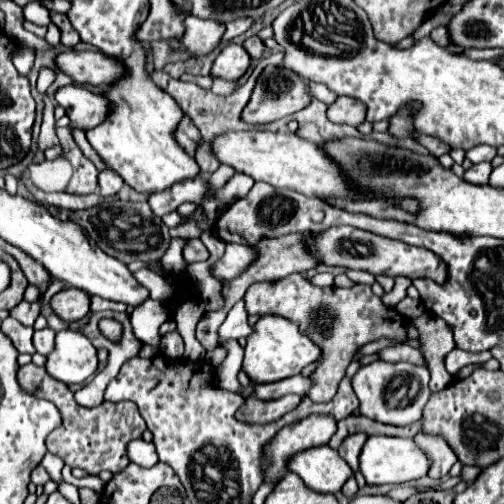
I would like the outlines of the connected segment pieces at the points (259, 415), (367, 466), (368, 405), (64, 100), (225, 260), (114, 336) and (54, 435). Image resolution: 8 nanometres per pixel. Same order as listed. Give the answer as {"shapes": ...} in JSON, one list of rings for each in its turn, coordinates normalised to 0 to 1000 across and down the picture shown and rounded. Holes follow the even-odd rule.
{"shapes":[[[[571,782],[571,786],[560,786],[552,794],[532,794],[532,798],[488,790],[488,802],[476,810],[468,829],[484,833],[484,837],[512,837],[512,841],[544,837],[556,825],[563,825],[567,817],[583,813],[595,802],[595,794],[599,790],[587,782]]],[[[734,865],[714,897],[714,937],[726,960],[798,960],[845,944],[853,917],[845,901],[821,881],[817,869],[778,869],[778,865]]],[[[746,714],[730,726],[718,726],[706,746],[698,750],[698,766],[702,778],[714,794],[714,821],[750,833],[758,841],[782,841],[782,845],[806,845],[825,837],[829,829],[837,829],[837,813],[853,790],[853,738],[849,730],[837,726],[821,726],[813,718],[762,718],[762,714]],[[798,762],[810,762],[810,778],[802,790],[790,790],[786,778],[794,774]]],[[[159,167],[119,175],[111,183],[111,202],[131,218],[139,250],[163,258],[202,246],[222,222],[222,206],[206,187],[183,187],[183,179]]],[[[452,484],[444,508],[421,528],[421,544],[429,552],[460,556],[460,548],[476,548],[492,524],[500,524],[500,488]]],[[[202,631],[198,659],[206,659],[206,667],[214,667],[214,675],[222,675],[222,679],[238,679],[242,643],[234,635],[222,635],[222,631]]],[[[63,718],[52,726],[40,726],[36,762],[56,782],[99,794],[123,817],[123,841],[111,853],[103,853],[91,873],[99,901],[123,909],[127,921],[135,921],[139,929],[163,929],[179,940],[198,940],[202,933],[230,940],[258,921],[250,885],[254,885],[254,877],[282,869],[282,861],[290,853],[290,837],[274,821],[270,802],[262,802],[262,798],[230,798],[230,802],[202,798],[190,810],[167,810],[167,806],[151,802],[147,778],[131,762],[107,754],[95,738],[87,738],[83,726],[71,726]]]]}

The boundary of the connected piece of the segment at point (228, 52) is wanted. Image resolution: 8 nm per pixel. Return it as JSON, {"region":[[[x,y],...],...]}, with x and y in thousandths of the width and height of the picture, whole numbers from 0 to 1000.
{"region":[[[452,87],[421,127],[421,151],[437,151],[444,159],[480,155],[500,131],[500,111],[484,99],[484,91]]]}

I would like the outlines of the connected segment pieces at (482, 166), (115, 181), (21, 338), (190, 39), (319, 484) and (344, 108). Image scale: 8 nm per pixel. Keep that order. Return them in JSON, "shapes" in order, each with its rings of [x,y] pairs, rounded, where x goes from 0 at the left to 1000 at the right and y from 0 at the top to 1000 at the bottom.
{"shapes":[[[[952,321],[952,325],[940,325],[933,337],[921,341],[921,357],[933,365],[968,365],[972,341],[976,341],[972,321]]],[[[210,333],[210,337],[198,337],[194,365],[198,365],[198,385],[202,389],[226,389],[246,369],[246,357],[226,337]]],[[[16,627],[4,639],[4,659],[24,675],[24,683],[32,687],[36,698],[52,698],[52,702],[67,702],[67,687],[63,687],[63,659],[67,651],[52,651],[48,643],[40,643],[36,635],[28,635],[24,627]]],[[[381,28],[365,40],[365,67],[353,79],[353,87],[377,107],[377,111],[405,111],[417,107],[444,67],[444,48],[433,48],[425,40],[397,40]]],[[[627,885],[595,897],[595,905],[579,905],[571,933],[587,937],[611,968],[639,980],[667,980],[683,956],[702,944],[698,929],[651,885]]],[[[671,190],[667,202],[651,210],[651,238],[659,238],[659,242],[710,250],[714,242],[722,242],[722,230],[726,230],[722,206],[714,206],[714,198],[698,198],[690,190]]]]}

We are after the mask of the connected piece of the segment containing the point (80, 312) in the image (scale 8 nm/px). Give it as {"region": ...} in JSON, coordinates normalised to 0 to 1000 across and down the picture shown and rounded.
{"region":[[[131,571],[119,575],[111,587],[103,587],[99,611],[119,635],[143,643],[163,635],[179,619],[179,587],[167,575]]]}

